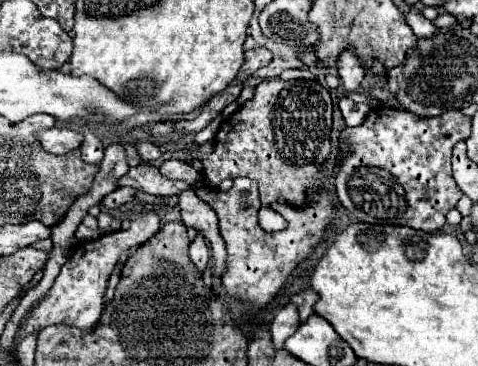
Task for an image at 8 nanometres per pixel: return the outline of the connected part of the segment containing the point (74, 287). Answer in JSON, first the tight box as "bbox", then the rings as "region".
{"bbox":[16,212,160,342],"region":[[[144,212],[140,218],[132,220],[128,230],[118,230],[118,232],[110,232],[100,236],[100,240],[96,238],[94,242],[84,242],[82,246],[76,248],[76,252],[68,258],[68,262],[62,266],[60,274],[56,276],[50,292],[46,294],[46,298],[34,306],[30,310],[30,316],[26,320],[26,324],[18,330],[16,342],[20,342],[22,338],[26,338],[28,334],[40,332],[42,328],[50,326],[50,324],[68,324],[74,326],[82,332],[92,332],[100,320],[102,314],[102,300],[104,300],[104,292],[108,286],[108,278],[118,262],[118,256],[124,248],[132,248],[132,246],[140,246],[146,240],[150,240],[160,228],[160,220],[154,212]]]}

